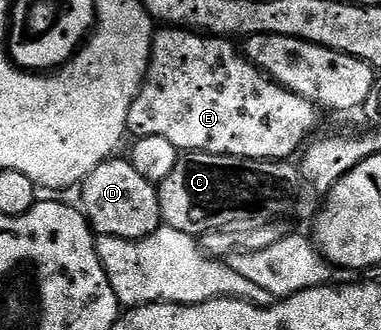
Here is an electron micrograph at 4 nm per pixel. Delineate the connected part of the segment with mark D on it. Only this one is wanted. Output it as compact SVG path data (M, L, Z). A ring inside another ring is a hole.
M128 159L105 160L80 185L81 204L89 227L98 237L114 236L117 240L128 242L142 240L162 227L161 207L157 197L158 185L147 182L135 171Z

